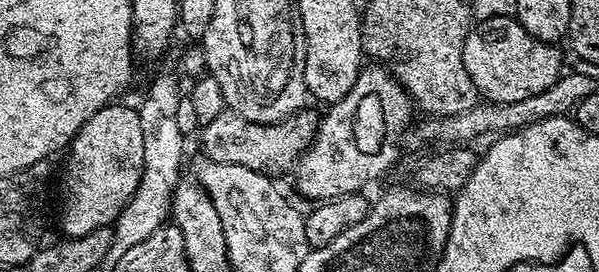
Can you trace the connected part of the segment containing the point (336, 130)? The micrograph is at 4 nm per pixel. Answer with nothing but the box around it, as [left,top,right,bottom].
[295,66,413,201]

